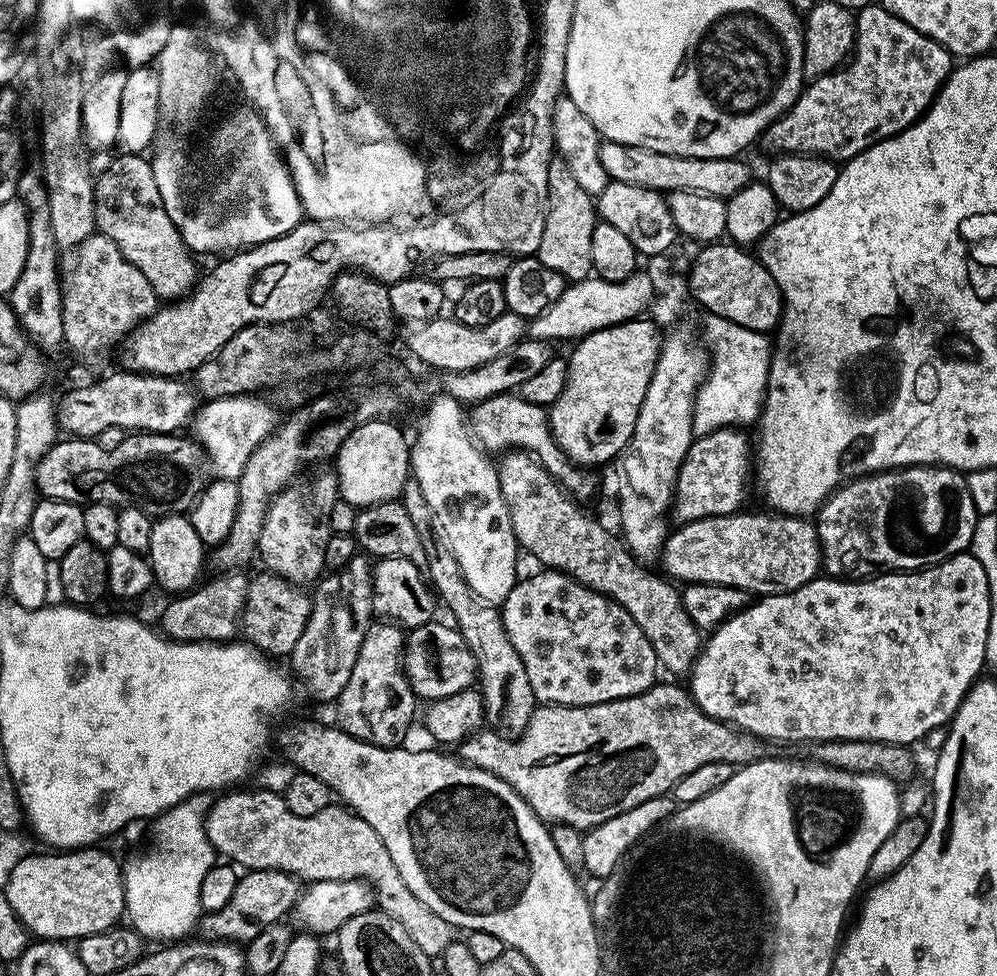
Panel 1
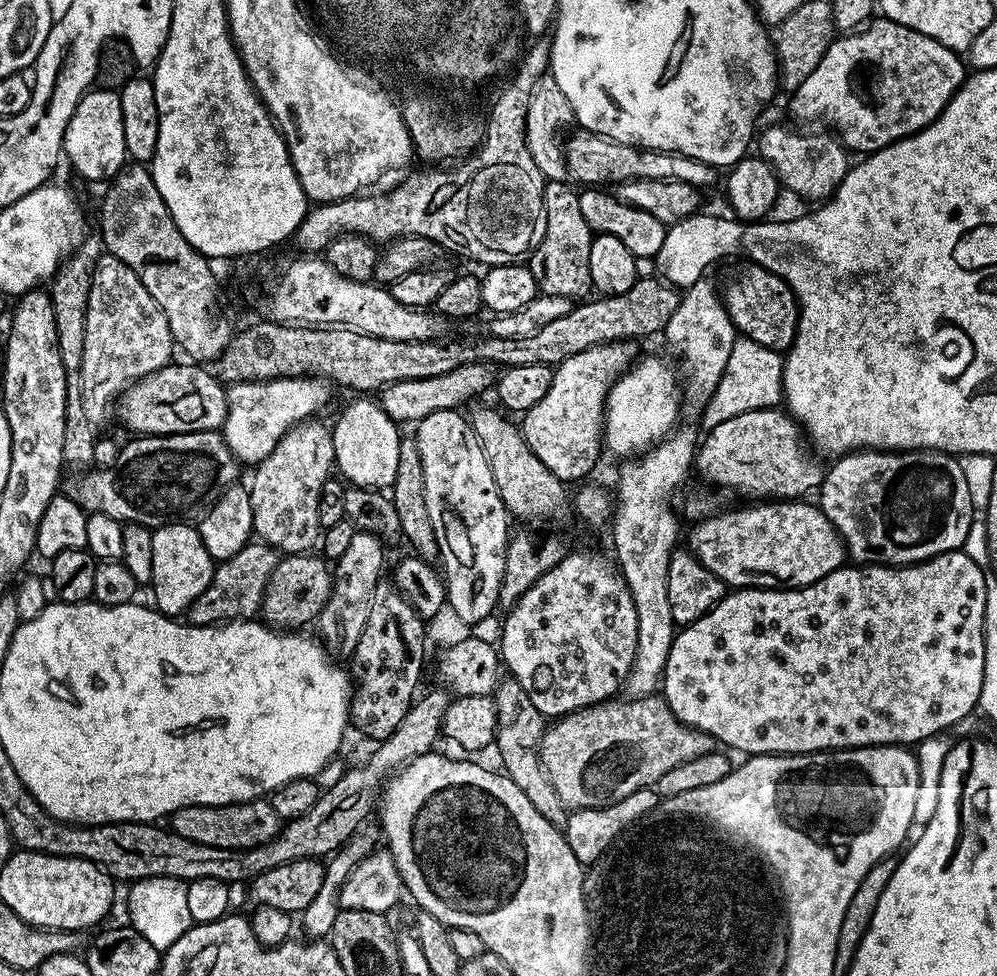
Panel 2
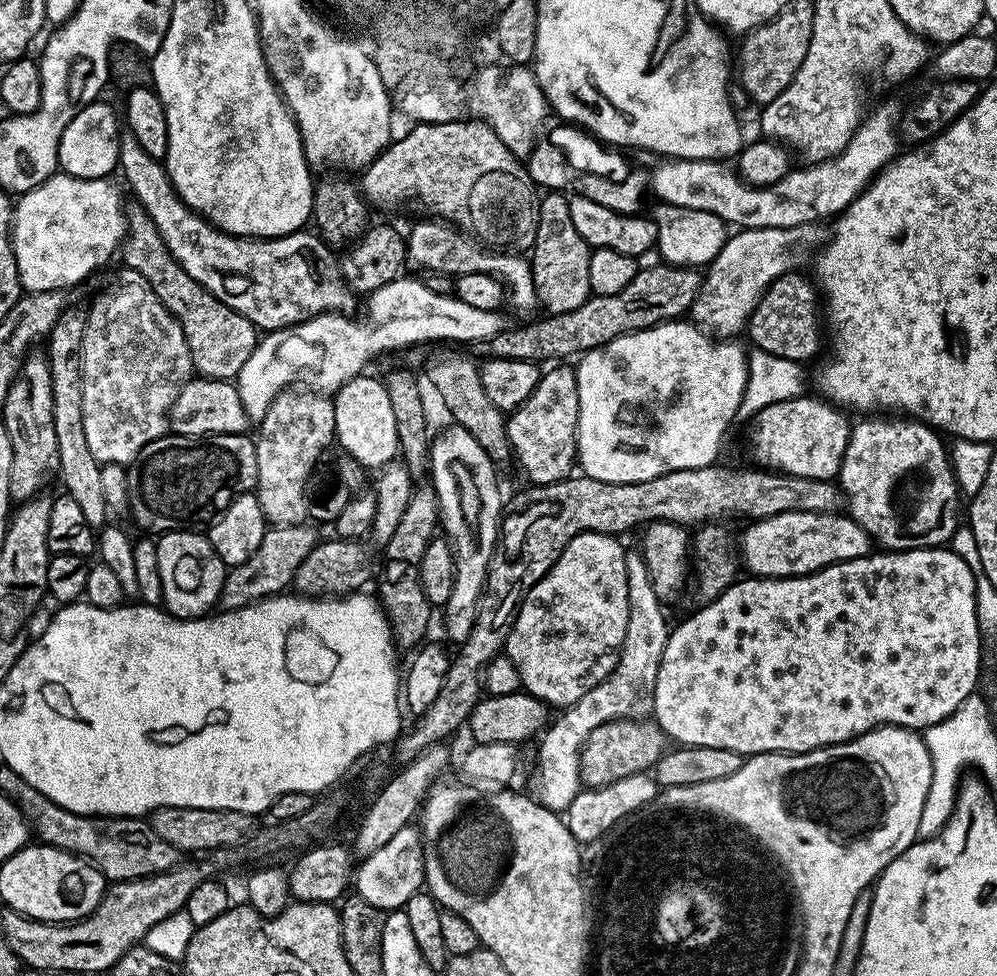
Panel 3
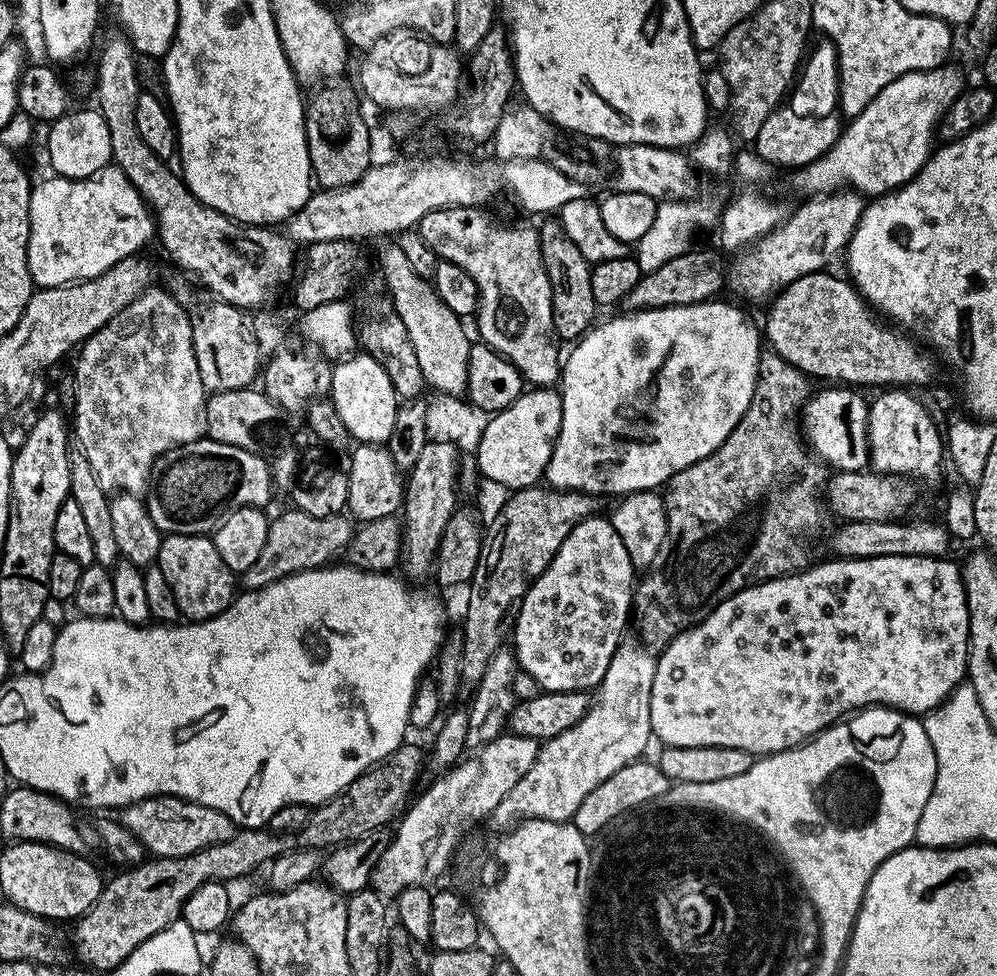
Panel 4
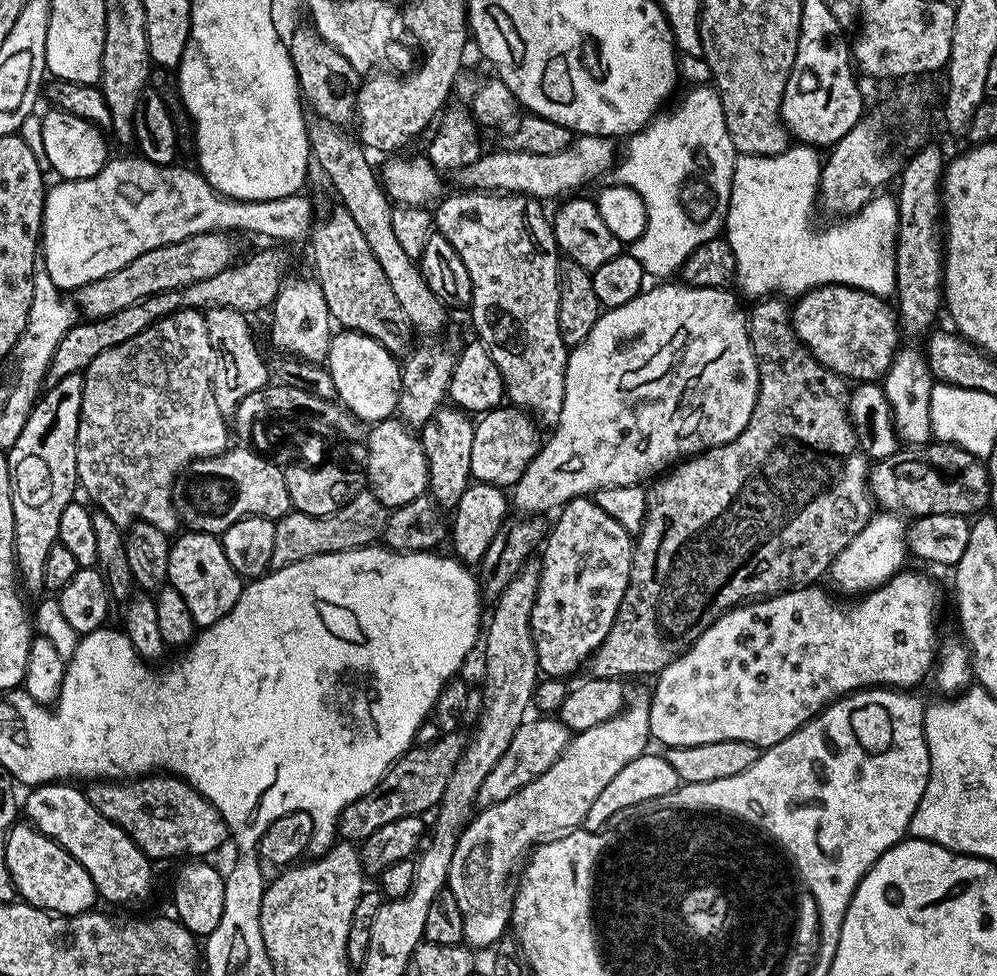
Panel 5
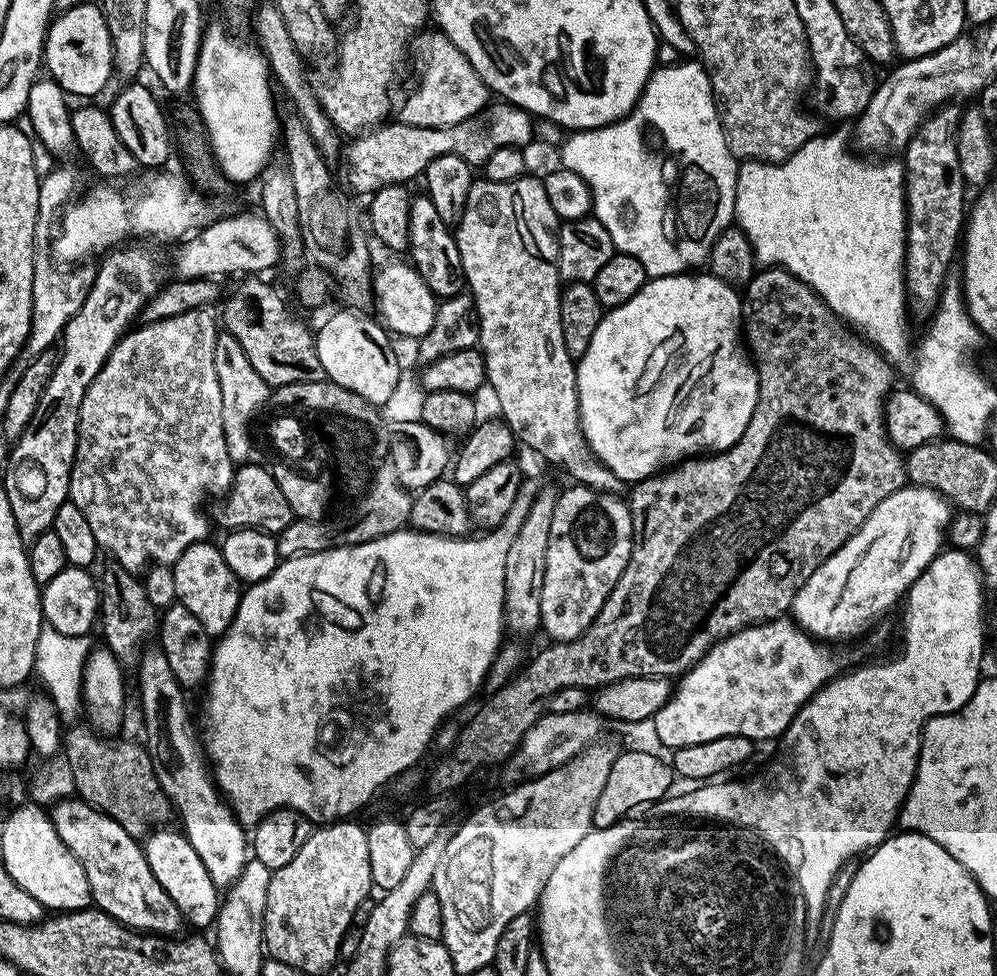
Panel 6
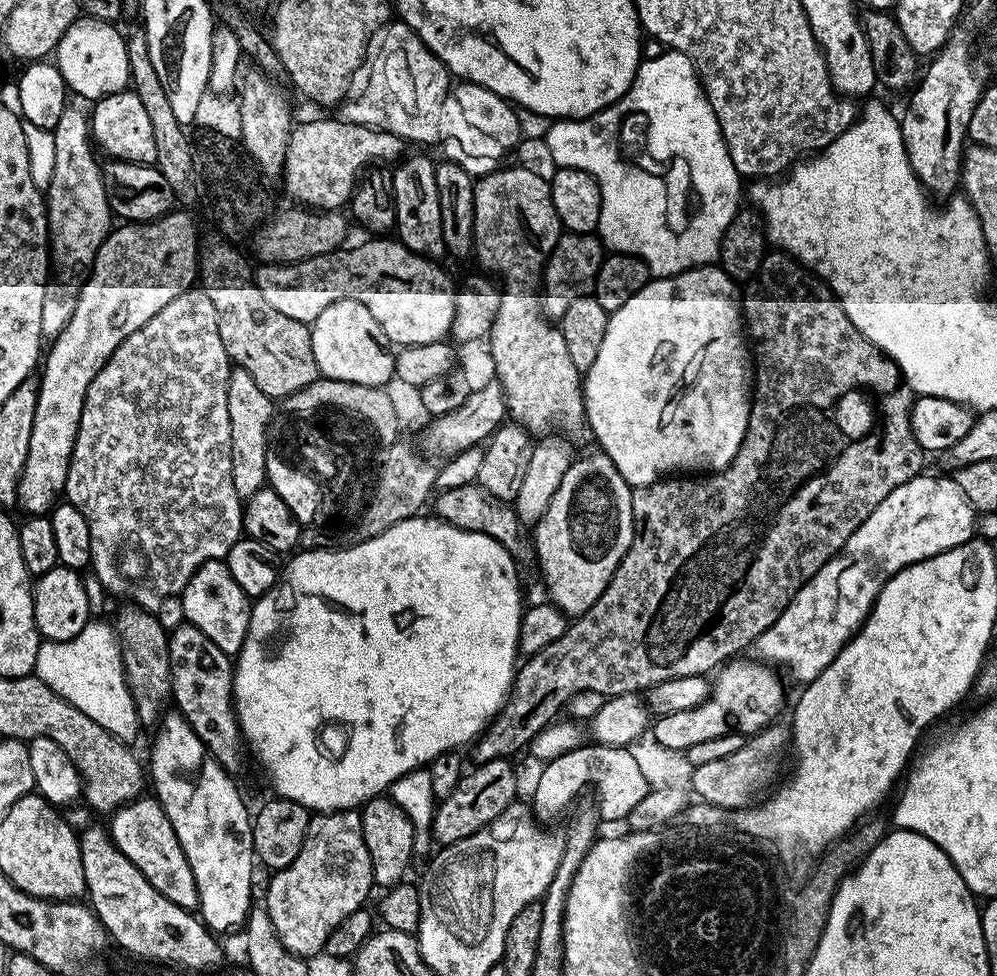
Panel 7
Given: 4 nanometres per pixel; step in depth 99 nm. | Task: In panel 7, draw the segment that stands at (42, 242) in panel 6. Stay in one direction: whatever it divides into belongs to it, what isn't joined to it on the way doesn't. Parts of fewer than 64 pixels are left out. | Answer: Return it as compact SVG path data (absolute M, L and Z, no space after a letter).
M65 107L54 130L54 169L45 188L50 256L70 276L85 275L96 260L102 242L111 231L114 216L107 202L102 168L97 164L90 122L82 111Z

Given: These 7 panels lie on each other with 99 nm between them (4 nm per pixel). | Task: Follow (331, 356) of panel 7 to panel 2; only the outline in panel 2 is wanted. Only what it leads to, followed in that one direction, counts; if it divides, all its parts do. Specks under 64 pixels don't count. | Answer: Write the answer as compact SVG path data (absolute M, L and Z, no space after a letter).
M356 398L331 425L335 467L349 485L373 490L391 489L398 467L399 442L402 437L397 421L391 420L372 398Z

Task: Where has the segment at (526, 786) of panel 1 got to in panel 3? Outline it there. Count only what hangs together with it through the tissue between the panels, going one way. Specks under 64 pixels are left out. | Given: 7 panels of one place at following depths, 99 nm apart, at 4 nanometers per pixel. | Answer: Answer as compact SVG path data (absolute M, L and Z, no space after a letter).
M648 718L639 720L611 720L584 743L580 752L580 778L587 787L610 786L622 778L655 769L658 758L666 751L666 737L661 728Z

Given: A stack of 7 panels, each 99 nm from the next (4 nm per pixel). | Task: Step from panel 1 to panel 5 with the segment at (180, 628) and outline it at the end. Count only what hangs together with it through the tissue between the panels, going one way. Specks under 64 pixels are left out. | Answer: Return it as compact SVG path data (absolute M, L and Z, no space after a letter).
M360 490L360 500L356 500L356 504L348 508L348 512L339 508L337 514L340 515L340 520L290 511L276 521L272 568L290 566L294 562L314 558L318 554L334 554L375 545L383 537L388 513L389 509L385 508L382 502L378 502L378 498L371 490Z

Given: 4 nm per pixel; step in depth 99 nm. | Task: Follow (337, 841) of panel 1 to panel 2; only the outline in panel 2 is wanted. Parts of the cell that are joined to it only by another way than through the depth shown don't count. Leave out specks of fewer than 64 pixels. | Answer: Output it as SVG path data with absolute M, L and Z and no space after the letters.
M267 799L248 800L245 804L223 804L222 806L186 806L172 813L170 817L171 831L182 838L190 838L190 842L206 842L206 846L219 848L254 848L270 842L279 834L282 821L274 814L271 803Z

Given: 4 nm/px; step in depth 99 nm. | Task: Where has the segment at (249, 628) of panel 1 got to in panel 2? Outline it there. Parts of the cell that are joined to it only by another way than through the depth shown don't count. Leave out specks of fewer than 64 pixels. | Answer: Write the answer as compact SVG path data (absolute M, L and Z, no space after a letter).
M311 551L285 555L274 566L270 582L266 582L264 600L260 604L263 623L277 630L300 630L303 624L311 620L313 623L330 598L333 579L333 569L323 555Z

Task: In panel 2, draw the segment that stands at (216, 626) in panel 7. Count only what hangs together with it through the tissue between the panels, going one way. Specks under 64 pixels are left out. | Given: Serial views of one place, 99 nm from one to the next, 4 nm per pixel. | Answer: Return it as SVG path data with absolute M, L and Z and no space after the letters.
M163 524L153 531L154 566L150 591L156 595L154 607L163 616L179 617L187 613L190 602L210 586L214 561L202 545L200 531L191 524Z

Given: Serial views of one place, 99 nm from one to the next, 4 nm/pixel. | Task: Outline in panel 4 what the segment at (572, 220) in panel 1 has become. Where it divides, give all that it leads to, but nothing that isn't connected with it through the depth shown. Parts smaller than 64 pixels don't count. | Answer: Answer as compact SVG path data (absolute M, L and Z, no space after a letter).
M548 218L544 225L539 225L540 245L542 246L542 262L546 270L546 278L550 278L552 287L552 317L554 318L554 330L561 341L575 342L597 323L596 311L598 305L594 298L594 290L590 290L590 274L592 265L586 258L582 258L582 253L578 251L578 246L566 238L566 230L562 230L559 219Z

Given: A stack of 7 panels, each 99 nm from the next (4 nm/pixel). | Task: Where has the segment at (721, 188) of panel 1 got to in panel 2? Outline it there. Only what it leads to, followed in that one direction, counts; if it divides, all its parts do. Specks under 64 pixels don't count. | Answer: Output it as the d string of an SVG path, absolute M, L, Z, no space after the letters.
M584 132L579 135L572 137L568 142L565 141L562 151L566 160L567 175L573 181L582 182L581 184L600 186L603 185L604 180L617 184L622 181L653 178L655 181L682 181L688 185L703 188L716 175L715 169L711 165L700 163L688 156L659 152L656 149L638 149L635 145L618 143Z

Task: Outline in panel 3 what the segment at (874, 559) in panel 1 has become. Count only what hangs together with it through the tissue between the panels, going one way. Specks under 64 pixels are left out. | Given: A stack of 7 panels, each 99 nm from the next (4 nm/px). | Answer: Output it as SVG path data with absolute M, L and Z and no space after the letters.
M860 418L860 420L851 425L848 433L848 445L846 446L846 454L840 463L840 475L838 477L838 487L842 493L843 499L846 501L847 515L852 517L854 522L858 522L858 526L862 526L862 530L866 530L866 534L872 537L873 541L881 549L889 552L905 552L911 548L938 548L947 545L951 541L952 535L955 534L958 527L956 520L956 507L962 503L961 497L958 495L956 487L956 479L952 473L952 462L950 459L949 449L944 448L941 433L935 428L928 427L927 424L915 418L892 418L896 420L876 420L880 418Z

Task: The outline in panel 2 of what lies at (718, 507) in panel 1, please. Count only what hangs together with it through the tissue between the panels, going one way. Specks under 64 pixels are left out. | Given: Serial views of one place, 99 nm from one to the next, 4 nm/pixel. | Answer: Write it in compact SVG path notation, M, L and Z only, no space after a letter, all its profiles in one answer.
M779 407L747 410L744 414L737 414L734 418L714 426L704 437L699 441L696 449L694 468L697 473L700 471L700 476L706 483L713 484L713 486L708 485L713 489L729 488L740 496L753 496L751 499L756 502L763 501L765 498L772 502L779 502L807 497L807 492L815 493L824 481L825 465L822 466L815 460L817 457L806 443L800 425L787 411Z

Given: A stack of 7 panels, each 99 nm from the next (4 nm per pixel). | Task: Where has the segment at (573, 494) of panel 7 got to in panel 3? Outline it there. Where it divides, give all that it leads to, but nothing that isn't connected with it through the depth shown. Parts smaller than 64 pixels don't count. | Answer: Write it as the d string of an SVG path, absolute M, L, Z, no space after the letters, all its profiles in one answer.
M583 532L575 536L564 547L562 554L556 559L551 570L525 594L524 600L520 604L520 609L516 612L516 621L508 635L506 654L514 662L514 666L518 666L518 674L520 675L523 691L527 692L529 696L533 696L535 700L540 700L543 704L549 705L553 709L563 710L569 708L574 702L578 702L578 698L582 698L582 694L594 690L594 686L598 686L598 682L605 680L612 673L614 666L618 662L620 647L626 638L626 622L630 614L628 583L626 582L626 562L628 561L628 556L626 551L624 552L623 546L619 544L620 542L615 536L607 536L597 532Z

